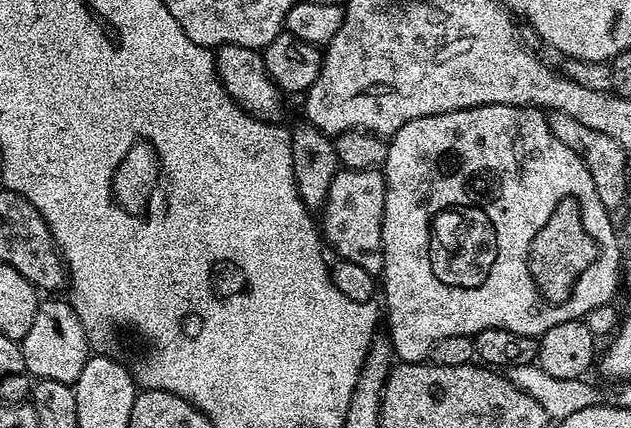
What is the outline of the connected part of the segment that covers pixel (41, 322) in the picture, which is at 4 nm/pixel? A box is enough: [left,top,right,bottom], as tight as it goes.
[20,297,92,385]

